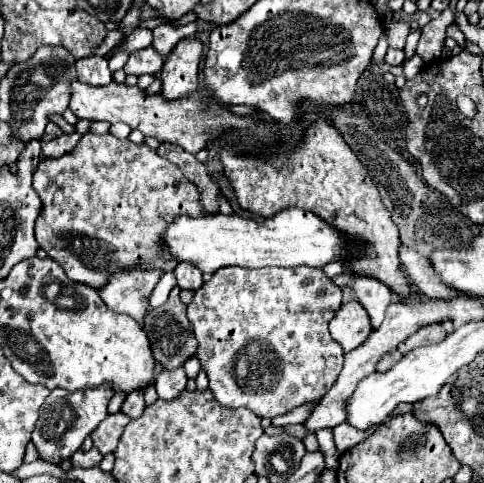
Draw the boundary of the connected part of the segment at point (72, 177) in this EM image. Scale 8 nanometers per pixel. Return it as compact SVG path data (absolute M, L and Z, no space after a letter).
M87 132L71 154L65 154L63 158L43 158L43 160L39 162L35 174L33 174L33 188L35 188L35 192L39 194L41 204L43 204L41 214L39 214L37 222L35 222L35 238L37 238L37 242L39 242L39 248L43 248L49 258L53 258L55 262L59 262L59 266L65 270L67 278L71 278L71 280L75 280L75 282L81 282L81 284L87 284L87 286L91 286L91 288L101 288L101 286L107 282L107 276L109 276L109 274L115 274L115 270L121 270L121 268L127 268L127 266L135 266L135 264L139 264L139 262L141 262L141 266L145 266L145 268L157 268L157 266L159 266L159 268L163 268L165 272L171 272L177 264L175 264L173 260L169 260L165 254L161 254L161 252L163 252L161 234L163 234L165 228L171 224L171 220L173 220L175 216L179 216L179 214L187 214L187 216L195 216L195 218L197 218L197 216L203 216L203 212L201 212L201 202L199 202L199 190L181 174L181 170L179 170L173 162L161 158L155 150L149 150L145 144L133 144L131 140L119 140L119 138L111 136L111 134L95 136L95 134L89 134L89 132Z

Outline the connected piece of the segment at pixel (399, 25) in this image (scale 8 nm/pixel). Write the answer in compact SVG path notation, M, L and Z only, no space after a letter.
M391 22L389 24L389 32L387 32L387 40L389 40L389 48L397 48L397 50L403 50L405 46L405 40L407 40L407 34L409 34L409 24L405 22Z

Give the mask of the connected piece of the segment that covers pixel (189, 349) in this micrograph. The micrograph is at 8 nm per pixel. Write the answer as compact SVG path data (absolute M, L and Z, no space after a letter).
M175 286L169 294L169 300L155 308L155 310L149 310L145 314L145 332L149 334L151 338L151 350L153 350L153 356L155 360L165 368L165 370L175 370L179 366L183 366L191 356L195 356L197 352L197 340L195 340L195 334L193 334L193 328L191 328L191 322L187 320L187 306L181 302L179 298L179 288Z

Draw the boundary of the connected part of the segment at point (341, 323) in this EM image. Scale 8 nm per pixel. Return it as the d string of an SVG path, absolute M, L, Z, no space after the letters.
M347 302L329 322L329 332L345 352L351 352L371 334L369 314L365 314L365 308L359 302Z

